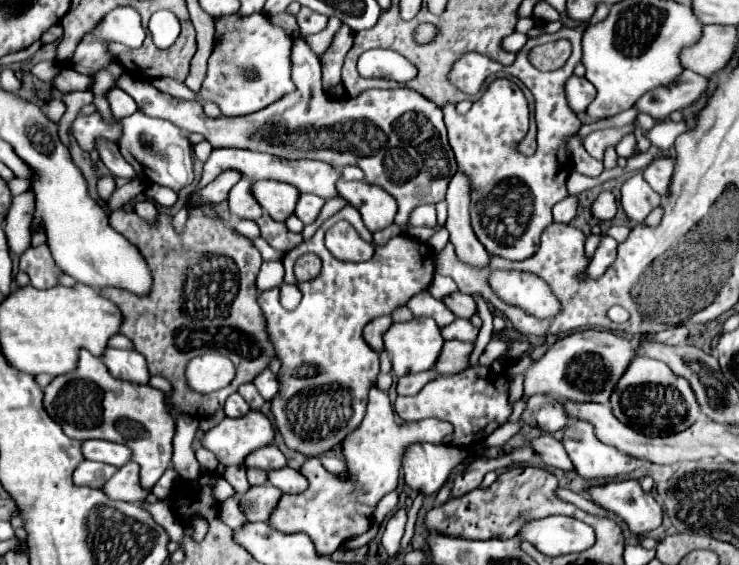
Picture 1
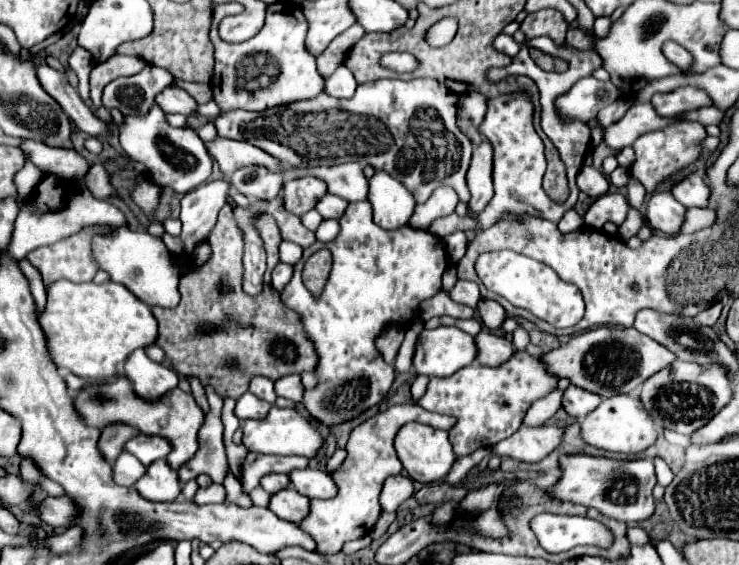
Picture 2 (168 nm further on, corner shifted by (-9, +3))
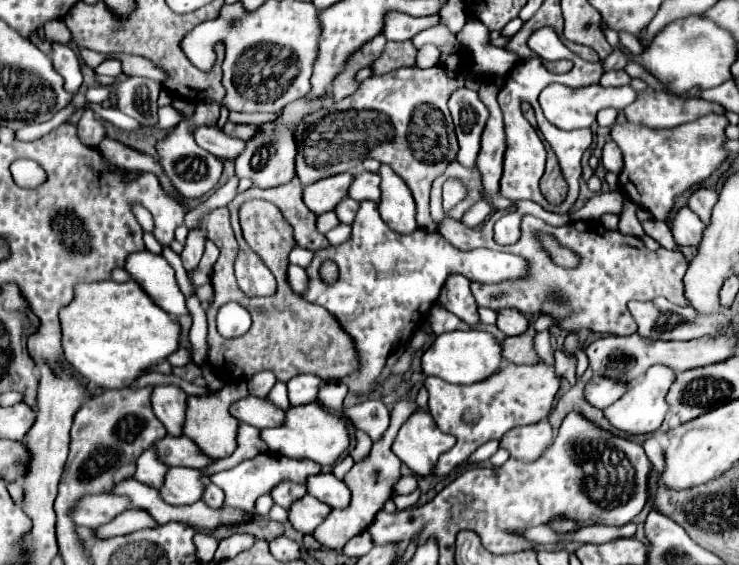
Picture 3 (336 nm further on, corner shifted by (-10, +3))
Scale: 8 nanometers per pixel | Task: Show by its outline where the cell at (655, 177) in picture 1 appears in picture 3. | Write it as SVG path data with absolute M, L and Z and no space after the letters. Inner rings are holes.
M700 187L700 189L696 189L696 191L690 195L688 207L690 207L704 223L708 223L708 221L710 221L710 211L712 211L712 207L716 205L716 201L718 201L718 193L716 193L714 189Z

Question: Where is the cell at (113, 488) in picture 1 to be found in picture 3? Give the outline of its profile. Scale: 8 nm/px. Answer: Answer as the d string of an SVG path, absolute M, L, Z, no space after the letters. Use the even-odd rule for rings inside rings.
M170 467L164 485L158 489L162 499L170 505L192 505L202 499L202 473L188 467Z

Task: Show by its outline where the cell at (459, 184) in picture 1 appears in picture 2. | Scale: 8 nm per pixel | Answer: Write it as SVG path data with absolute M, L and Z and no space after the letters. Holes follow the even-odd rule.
M485 139L475 151L471 159L471 167L467 171L467 185L471 191L469 207L475 211L485 209L489 199L493 197L493 181L491 181L491 169L493 169L493 147Z

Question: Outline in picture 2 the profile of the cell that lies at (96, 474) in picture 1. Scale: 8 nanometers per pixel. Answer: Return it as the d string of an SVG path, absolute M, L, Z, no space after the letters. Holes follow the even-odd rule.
M121 453L119 459L113 463L113 475L117 483L125 487L133 487L145 473L147 473L147 467L129 453Z

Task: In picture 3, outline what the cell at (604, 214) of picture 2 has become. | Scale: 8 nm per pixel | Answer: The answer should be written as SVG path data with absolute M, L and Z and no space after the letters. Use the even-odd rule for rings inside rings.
M624 197L624 205L622 205L622 213L620 213L620 223L618 223L618 231L626 233L626 235L636 235L636 237L644 237L644 229L640 225L640 221L636 219L636 205Z

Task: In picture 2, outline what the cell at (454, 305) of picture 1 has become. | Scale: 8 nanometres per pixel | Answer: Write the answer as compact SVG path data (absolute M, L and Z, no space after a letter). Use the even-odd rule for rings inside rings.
M479 301L479 317L489 329L501 329L507 319L507 311L497 301Z

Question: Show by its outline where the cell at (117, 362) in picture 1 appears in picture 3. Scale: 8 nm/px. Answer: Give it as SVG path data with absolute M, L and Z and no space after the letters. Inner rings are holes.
M154 385L150 395L154 415L172 435L182 435L186 393L178 385Z

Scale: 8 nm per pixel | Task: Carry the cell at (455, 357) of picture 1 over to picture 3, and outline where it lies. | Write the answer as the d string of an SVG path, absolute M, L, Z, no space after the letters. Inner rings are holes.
M528 327L522 335L516 337L506 337L502 341L502 357L514 365L534 365L538 363L538 355L532 347L532 337L534 337L534 329Z

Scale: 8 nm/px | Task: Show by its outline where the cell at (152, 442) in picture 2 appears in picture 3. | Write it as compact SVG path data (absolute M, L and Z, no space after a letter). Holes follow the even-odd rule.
M166 435L158 443L154 443L154 449L158 451L158 459L162 459L168 467L172 465L182 465L182 467L194 467L194 469L204 469L198 465L210 465L212 461L200 453L196 443L192 443L188 437L174 437Z

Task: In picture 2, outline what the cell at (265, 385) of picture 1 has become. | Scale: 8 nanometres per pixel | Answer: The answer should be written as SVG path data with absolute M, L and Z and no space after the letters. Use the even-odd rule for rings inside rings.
M285 375L285 377L275 381L275 391L281 397L293 399L293 401L301 401L303 393L305 393L305 387L303 387L299 375Z

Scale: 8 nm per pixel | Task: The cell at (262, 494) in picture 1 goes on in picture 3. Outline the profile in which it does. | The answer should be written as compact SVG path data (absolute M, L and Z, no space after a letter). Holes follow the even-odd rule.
M304 495L302 499L294 501L290 511L288 511L288 521L292 527L304 535L312 533L330 513L330 507L322 501L318 501L312 495Z

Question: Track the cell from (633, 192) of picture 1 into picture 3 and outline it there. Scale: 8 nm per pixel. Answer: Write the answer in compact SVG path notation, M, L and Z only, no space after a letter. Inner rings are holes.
M682 207L676 211L674 219L670 221L670 231L678 245L698 247L698 241L704 231L704 223L688 207Z

